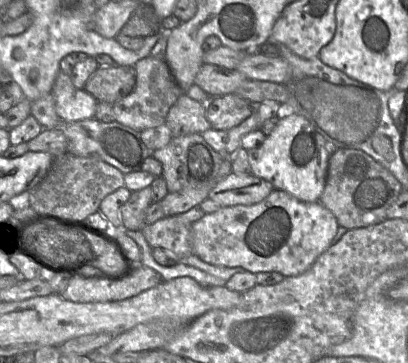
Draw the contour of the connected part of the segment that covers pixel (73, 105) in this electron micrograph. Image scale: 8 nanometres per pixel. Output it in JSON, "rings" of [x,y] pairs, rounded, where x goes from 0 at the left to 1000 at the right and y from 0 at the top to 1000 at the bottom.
{"rings":[[[147,196],[127,240],[135,303],[154,336],[233,322],[240,278],[206,245],[189,245],[169,207]]]}

